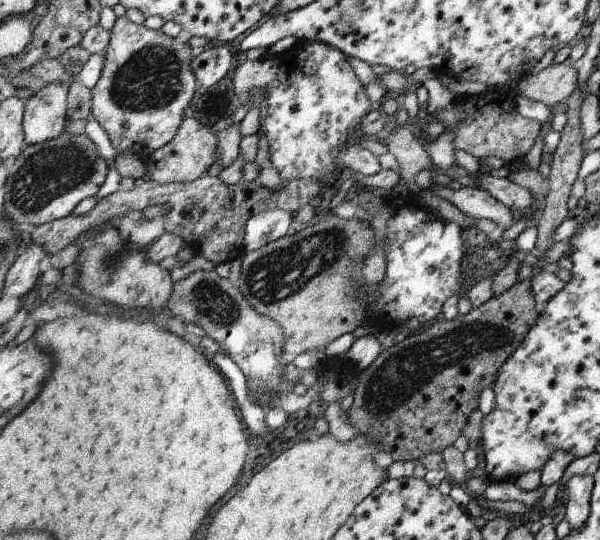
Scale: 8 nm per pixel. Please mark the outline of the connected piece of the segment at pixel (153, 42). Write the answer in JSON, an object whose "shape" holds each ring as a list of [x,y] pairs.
{"shape":[[[119,17],[115,27],[110,32],[110,44],[103,52],[104,65],[90,91],[92,92],[92,118],[97,120],[107,132],[111,144],[117,153],[126,150],[135,152],[144,161],[148,161],[154,152],[165,147],[174,139],[178,128],[183,122],[185,108],[189,106],[191,98],[195,96],[195,75],[191,60],[191,48],[188,44],[177,42],[164,32],[147,28],[144,24],[138,25]]]}

